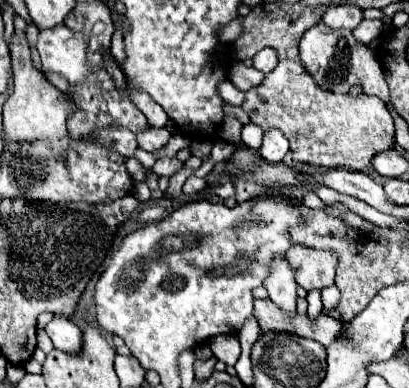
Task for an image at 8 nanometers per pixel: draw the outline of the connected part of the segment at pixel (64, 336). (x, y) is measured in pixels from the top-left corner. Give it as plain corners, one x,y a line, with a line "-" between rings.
55,316
45,326
45,332
51,338
53,346
63,352
77,352
81,348
81,330
65,316

